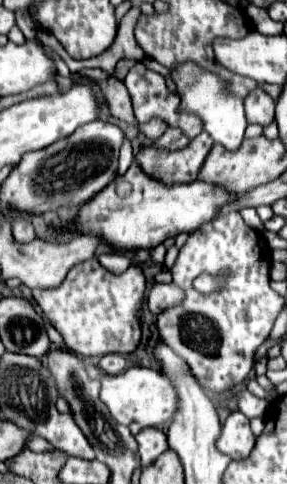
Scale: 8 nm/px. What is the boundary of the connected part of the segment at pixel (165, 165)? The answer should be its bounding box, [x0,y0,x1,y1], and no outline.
[135,132,211,184]

